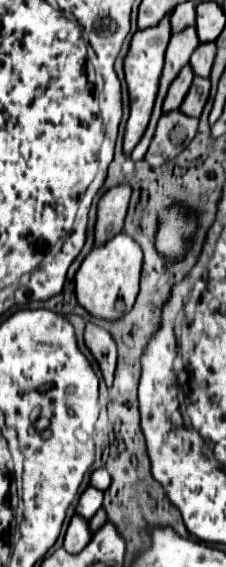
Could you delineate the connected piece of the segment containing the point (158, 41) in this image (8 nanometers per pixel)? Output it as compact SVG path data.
M164 19L164 21L166 23L160 23L152 29L136 31L132 37L132 43L130 43L130 51L124 59L126 85L128 85L128 95L130 95L130 117L128 117L126 131L124 131L124 155L126 157L132 153L132 149L142 139L142 135L148 127L150 115L152 115L152 107L154 107L154 99L158 93L162 67L164 67L164 53L166 53L168 39L170 39L170 21L168 19Z

